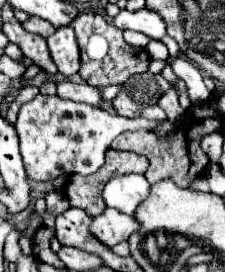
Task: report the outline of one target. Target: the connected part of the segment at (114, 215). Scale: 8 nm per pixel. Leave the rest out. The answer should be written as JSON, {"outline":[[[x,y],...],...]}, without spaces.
{"outline":[[[106,208],[100,216],[92,220],[90,232],[104,242],[106,246],[116,246],[122,240],[128,240],[134,232],[138,232],[140,224],[134,220],[134,216],[126,216],[124,212],[118,212],[114,208]]]}

